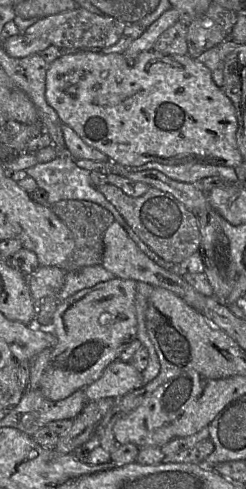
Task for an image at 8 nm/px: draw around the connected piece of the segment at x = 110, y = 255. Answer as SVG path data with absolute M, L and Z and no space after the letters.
M117 221L112 222L105 231L103 243L104 251L102 265L106 270L113 273L116 278L132 279L137 282L145 282L154 287L170 290L200 313L206 307L207 296L197 292L182 276L160 267L151 260L140 250L137 244L128 236L125 229Z

